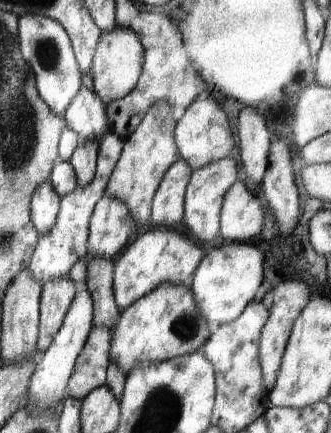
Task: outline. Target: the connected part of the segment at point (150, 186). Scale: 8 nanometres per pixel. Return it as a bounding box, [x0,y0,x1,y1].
[105,101,181,228]

